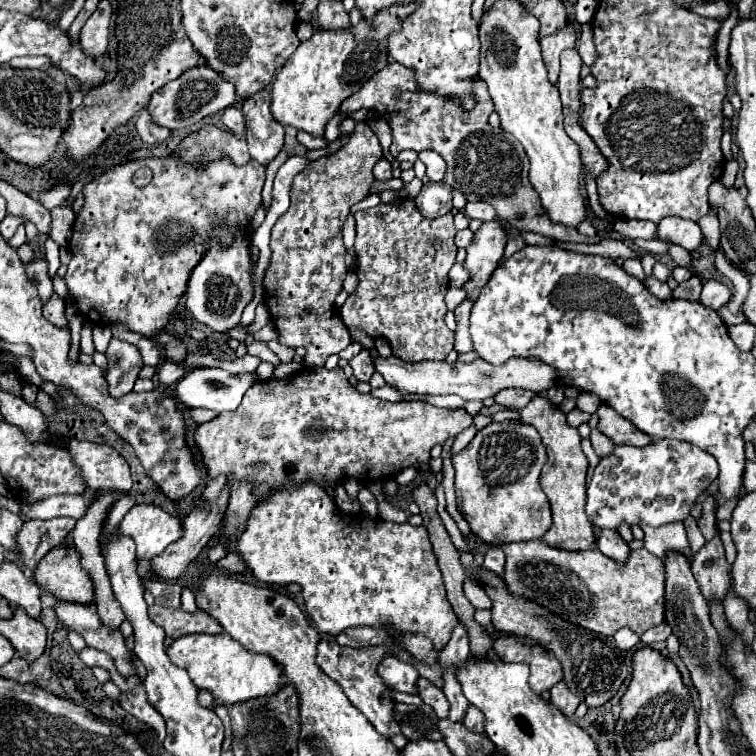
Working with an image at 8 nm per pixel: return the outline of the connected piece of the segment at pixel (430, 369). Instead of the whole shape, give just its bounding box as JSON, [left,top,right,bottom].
[375,357,557,401]

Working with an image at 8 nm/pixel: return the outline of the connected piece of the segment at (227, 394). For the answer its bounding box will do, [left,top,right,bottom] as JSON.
[177,367,255,413]

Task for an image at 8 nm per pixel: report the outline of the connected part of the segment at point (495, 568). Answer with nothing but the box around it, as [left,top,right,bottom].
[483,547,505,575]

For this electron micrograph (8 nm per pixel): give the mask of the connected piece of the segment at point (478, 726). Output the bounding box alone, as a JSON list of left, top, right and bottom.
[463,707,483,733]

